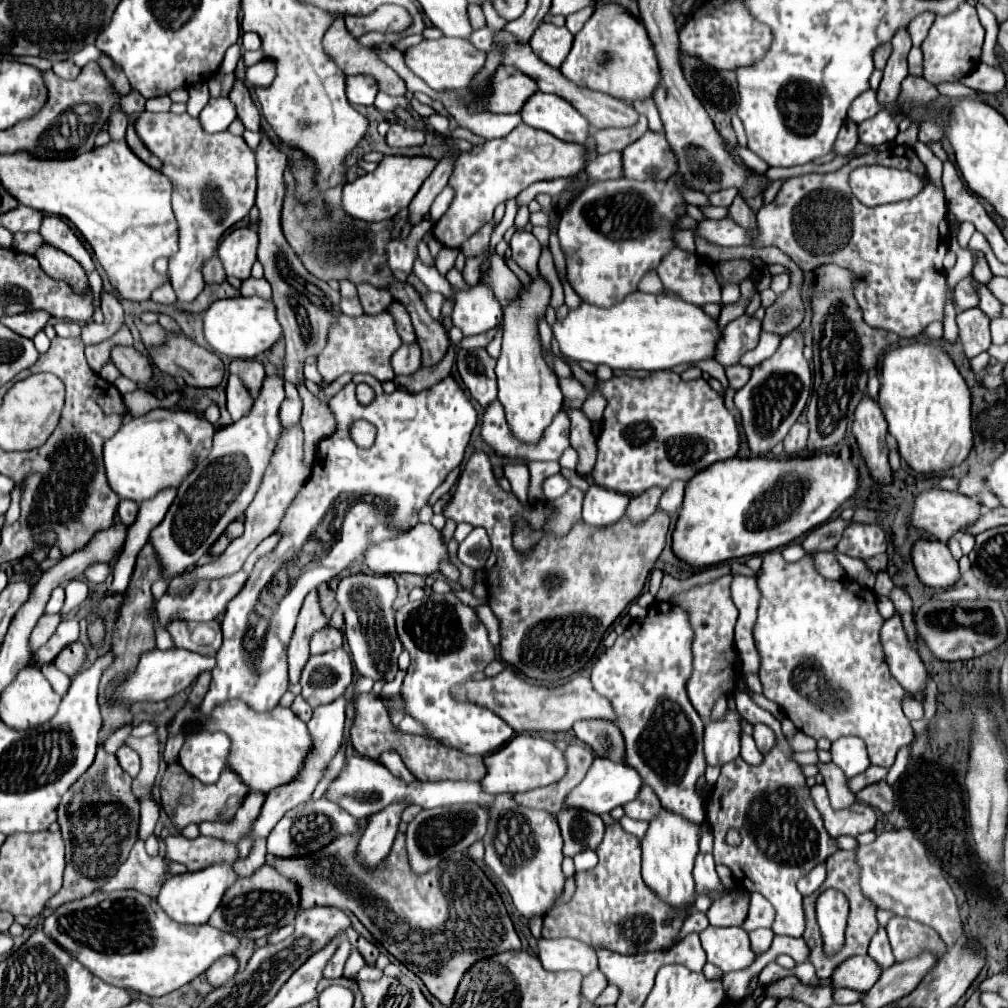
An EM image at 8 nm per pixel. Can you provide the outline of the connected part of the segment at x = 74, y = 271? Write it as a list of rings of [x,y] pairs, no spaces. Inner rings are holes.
[[[41,244],[35,250],[35,258],[39,260],[41,268],[49,276],[55,276],[57,280],[63,280],[63,282],[71,284],[77,292],[81,292],[89,286],[87,284],[87,274],[79,266],[79,262],[71,260],[65,252],[59,252],[57,248],[51,248],[49,244]]]

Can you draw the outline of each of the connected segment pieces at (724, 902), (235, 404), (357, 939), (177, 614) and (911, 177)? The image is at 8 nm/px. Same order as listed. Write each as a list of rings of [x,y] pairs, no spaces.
[[[733,892],[711,904],[707,918],[713,926],[741,926],[747,918],[749,892]]]
[[[229,376],[227,410],[233,422],[247,416],[247,412],[251,412],[251,404],[253,404],[253,396],[247,392],[247,388],[243,388],[243,382],[239,380],[239,376]]]
[[[349,928],[349,930],[345,932],[345,936],[347,936],[347,940],[351,942],[351,946],[365,958],[367,964],[375,964],[375,960],[377,960],[377,956],[379,956],[379,950],[377,950],[371,942],[367,942],[363,936],[359,936],[353,928]]]
[[[235,572],[235,576],[223,576],[221,580],[199,580],[187,596],[167,596],[165,592],[161,600],[155,602],[159,620],[163,626],[167,626],[173,618],[211,622],[227,608],[229,600],[237,596],[245,580],[247,574]]]
[[[861,166],[851,172],[851,190],[865,206],[907,200],[923,190],[923,178],[915,172],[887,166]]]

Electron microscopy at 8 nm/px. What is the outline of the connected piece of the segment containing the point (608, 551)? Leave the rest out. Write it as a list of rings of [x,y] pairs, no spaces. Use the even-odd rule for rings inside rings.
[[[475,452],[461,472],[453,502],[447,506],[445,516],[453,518],[455,522],[469,522],[473,526],[481,526],[487,530],[491,538],[491,556],[483,568],[483,584],[487,588],[487,600],[493,614],[499,620],[501,642],[499,642],[499,656],[505,664],[513,666],[519,674],[537,680],[541,684],[561,684],[577,674],[595,654],[597,646],[603,640],[607,628],[615,622],[615,618],[633,602],[653,570],[663,546],[665,536],[669,532],[669,516],[663,510],[655,510],[643,524],[631,524],[627,516],[611,524],[611,528],[591,528],[589,524],[575,524],[567,536],[543,536],[541,542],[529,556],[521,556],[511,544],[511,518],[525,516],[535,530],[543,530],[543,512],[547,504],[529,504],[523,506],[515,494],[501,490],[489,458],[483,452]]]

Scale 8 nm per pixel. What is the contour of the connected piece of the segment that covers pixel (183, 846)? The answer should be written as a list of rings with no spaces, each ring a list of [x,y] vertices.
[[[177,834],[177,836],[167,836],[165,844],[167,844],[167,858],[185,864],[189,870],[203,870],[219,862],[231,864],[239,856],[235,844],[227,844],[223,840],[215,840],[209,836],[199,836],[195,840],[189,840]]]

